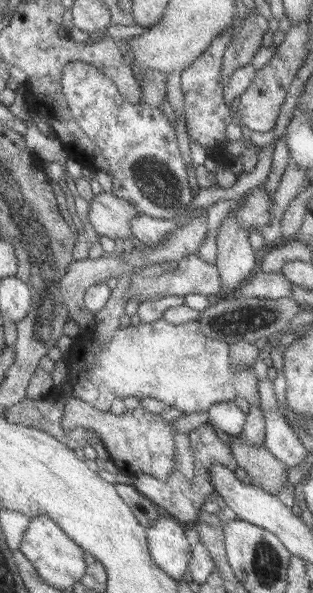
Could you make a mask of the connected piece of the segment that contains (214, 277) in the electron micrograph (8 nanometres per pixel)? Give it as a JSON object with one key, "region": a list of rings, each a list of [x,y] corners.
{"region":[[[191,254],[177,262],[175,270],[165,271],[158,276],[147,277],[135,272],[128,297],[137,298],[140,303],[167,298],[170,296],[184,298],[186,295],[200,294],[203,296],[215,295],[223,288],[223,281],[217,264],[209,264],[199,254]]]}

